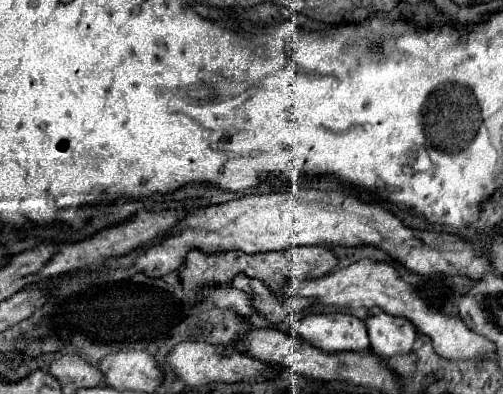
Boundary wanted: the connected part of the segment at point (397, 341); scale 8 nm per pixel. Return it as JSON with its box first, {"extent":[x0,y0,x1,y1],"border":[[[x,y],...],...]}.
{"extent":[366,309,418,357],"border":[[[372,309],[366,325],[372,351],[382,357],[394,357],[398,353],[412,351],[412,345],[418,337],[412,321],[408,321],[406,317],[390,315],[382,309]]]}

